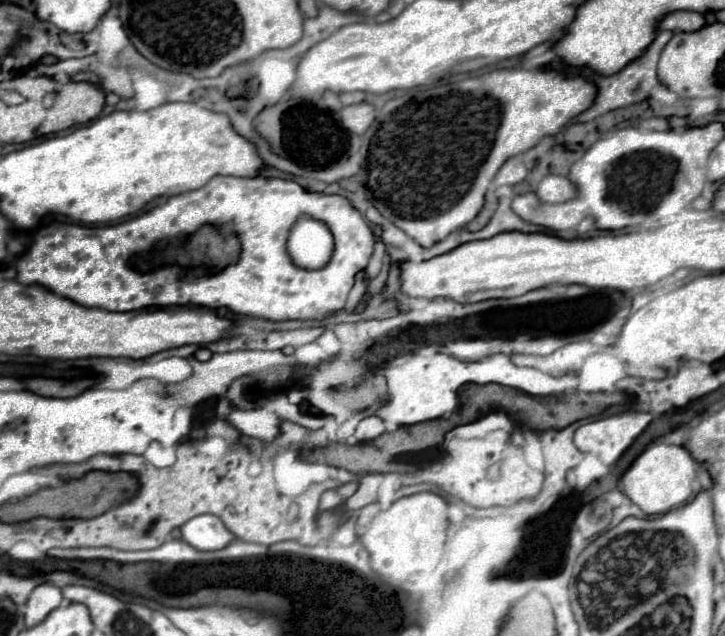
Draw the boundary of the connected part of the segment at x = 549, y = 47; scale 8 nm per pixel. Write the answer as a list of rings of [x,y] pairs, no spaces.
[[[543,42],[539,46],[535,46],[533,50],[529,50],[523,58],[523,66],[529,66],[529,68],[535,68],[535,66],[543,66],[543,64],[549,64],[557,58],[555,50],[553,50],[555,42]]]

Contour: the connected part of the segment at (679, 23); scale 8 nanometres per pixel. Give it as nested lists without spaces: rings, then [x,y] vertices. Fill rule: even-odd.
[[[677,10],[669,12],[661,22],[661,30],[683,30],[683,32],[693,32],[705,26],[705,18],[699,12],[689,12],[689,10]]]

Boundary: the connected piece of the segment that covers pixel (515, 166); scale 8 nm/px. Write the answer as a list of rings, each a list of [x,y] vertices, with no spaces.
[[[513,156],[513,158],[509,158],[503,166],[501,166],[501,170],[497,172],[497,176],[495,176],[495,186],[503,186],[503,184],[517,184],[517,182],[521,182],[523,178],[527,176],[527,168],[525,168],[525,164],[521,162],[521,158],[519,156]]]

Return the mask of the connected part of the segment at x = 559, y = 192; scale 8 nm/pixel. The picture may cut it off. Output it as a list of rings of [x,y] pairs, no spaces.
[[[545,176],[535,192],[541,202],[557,204],[573,200],[577,196],[577,186],[573,186],[573,182],[569,182],[567,176]]]

